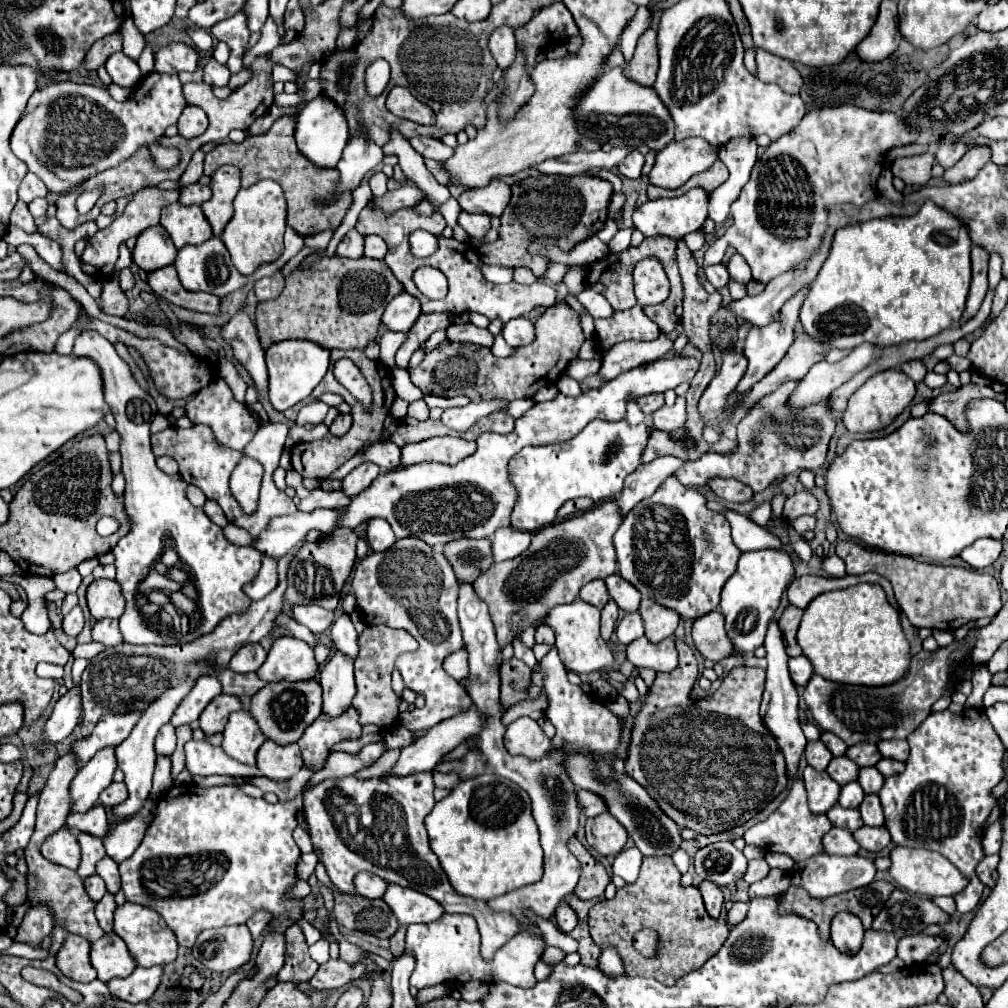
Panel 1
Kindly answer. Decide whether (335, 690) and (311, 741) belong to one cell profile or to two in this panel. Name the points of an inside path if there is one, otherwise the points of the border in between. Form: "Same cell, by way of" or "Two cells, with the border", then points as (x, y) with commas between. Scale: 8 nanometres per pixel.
Two cells, with the border (323, 711), (326, 714), (328, 714), (328, 716), (336, 717), (337, 715), (343, 714), (344, 710), (346, 710), (346, 708), (349, 708), (351, 705)

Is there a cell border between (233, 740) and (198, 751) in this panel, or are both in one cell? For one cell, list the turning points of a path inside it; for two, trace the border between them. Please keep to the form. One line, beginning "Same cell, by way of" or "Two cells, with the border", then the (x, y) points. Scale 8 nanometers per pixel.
Two cells, with the border (222, 747), (223, 751), (230, 758), (248, 766), (257, 766)

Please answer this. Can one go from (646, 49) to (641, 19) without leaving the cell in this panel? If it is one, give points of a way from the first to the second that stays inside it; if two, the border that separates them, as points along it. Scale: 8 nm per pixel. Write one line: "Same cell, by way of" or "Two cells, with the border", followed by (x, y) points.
Two cells, with the border (625, 63), (628, 63), (629, 59), (631, 59), (631, 57), (634, 55), (638, 38), (650, 27)

